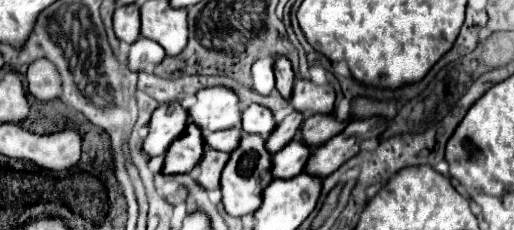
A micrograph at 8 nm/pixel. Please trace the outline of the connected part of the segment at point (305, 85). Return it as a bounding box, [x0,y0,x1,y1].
[290,78,334,116]

